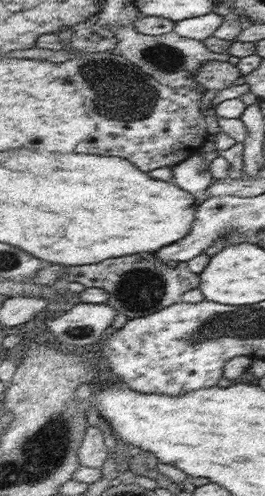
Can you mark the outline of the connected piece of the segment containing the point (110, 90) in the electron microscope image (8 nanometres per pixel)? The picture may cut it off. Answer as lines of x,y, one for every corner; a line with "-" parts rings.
117,51
81,52
79,57
60,63
60,67
84,98
86,113
95,124
91,136
77,144
76,153
123,157
148,173
187,160
211,138
199,111
203,92
161,84

